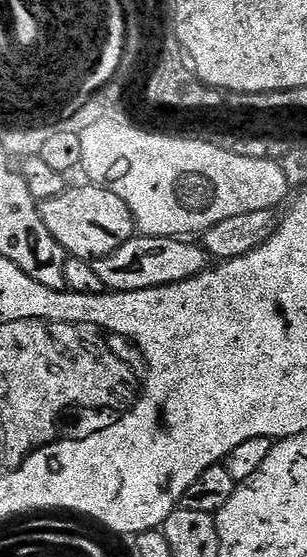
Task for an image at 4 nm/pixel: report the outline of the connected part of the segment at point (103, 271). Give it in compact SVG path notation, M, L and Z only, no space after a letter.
M136 235L129 238L117 251L104 257L94 258L93 264L101 278L104 290L116 293L145 291L153 287L165 287L193 279L208 268L209 258L202 244L195 245L191 239L182 237L144 237Z

